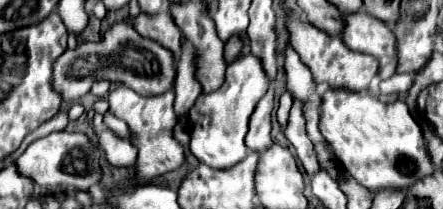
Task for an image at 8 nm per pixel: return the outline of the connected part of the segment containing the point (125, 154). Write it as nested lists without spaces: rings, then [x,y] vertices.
[[[105,129],[99,135],[99,145],[103,147],[103,151],[107,155],[107,161],[113,167],[133,167],[135,165],[135,159],[137,159],[135,147],[127,139],[115,137],[113,131]]]

